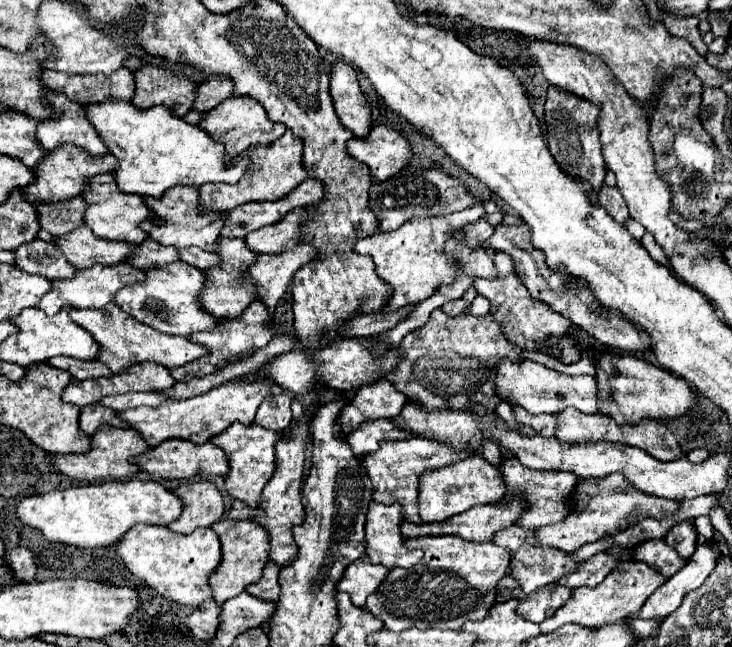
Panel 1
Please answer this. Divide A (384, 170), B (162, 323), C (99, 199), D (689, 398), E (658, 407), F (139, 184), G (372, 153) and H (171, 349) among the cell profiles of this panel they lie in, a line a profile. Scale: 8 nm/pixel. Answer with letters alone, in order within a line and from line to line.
A G
B
C
D E
F
H

